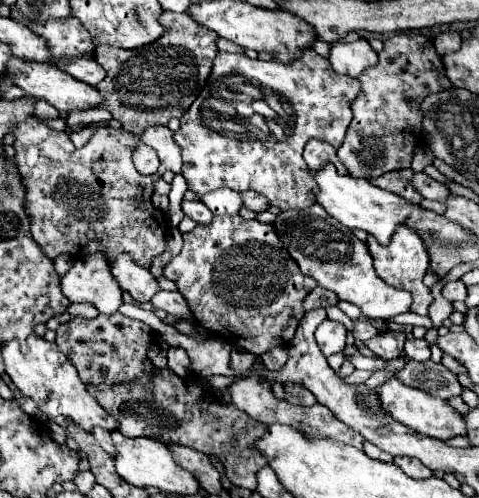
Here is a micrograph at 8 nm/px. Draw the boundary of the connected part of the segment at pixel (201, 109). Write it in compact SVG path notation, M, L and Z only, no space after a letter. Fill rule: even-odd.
M311 47L303 51L303 55L293 61L293 63L281 63L277 59L271 61L261 61L261 59L251 59L245 53L241 55L231 55L219 51L211 75L207 79L207 87L211 89L213 95L197 95L189 111L181 117L181 127L173 135L175 143L181 149L183 155L183 177L187 181L187 187L201 197L205 191L219 189L219 187L229 187L233 191L257 191L269 199L269 205L283 209L301 209L309 207L313 199L305 195L305 183L309 183L307 175L307 165L301 157L303 147L309 139L321 139L331 143L333 147L339 147L345 131L351 123L351 101L359 95L361 85L357 79L349 75L339 75L329 67L329 61L321 55L317 55ZM255 91L273 91L273 119L259 115L269 131L233 131L233 121L241 123L251 123L251 117L241 117L235 109L237 99L247 99L247 97L257 97Z

